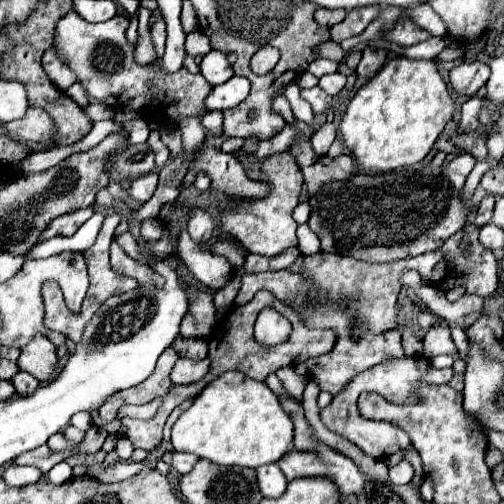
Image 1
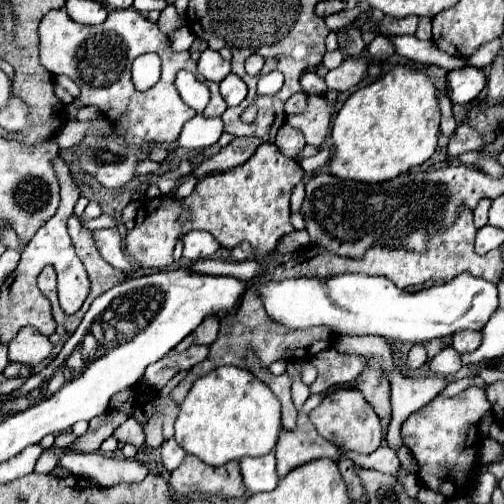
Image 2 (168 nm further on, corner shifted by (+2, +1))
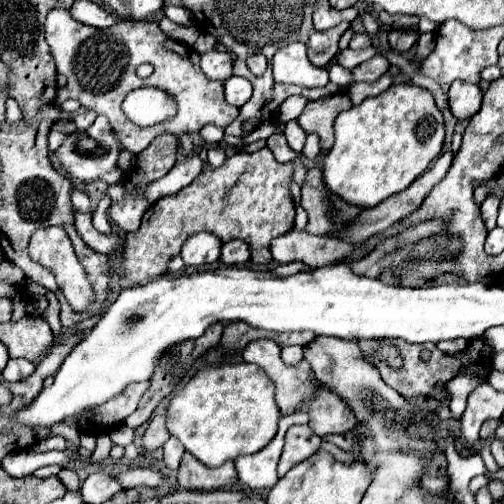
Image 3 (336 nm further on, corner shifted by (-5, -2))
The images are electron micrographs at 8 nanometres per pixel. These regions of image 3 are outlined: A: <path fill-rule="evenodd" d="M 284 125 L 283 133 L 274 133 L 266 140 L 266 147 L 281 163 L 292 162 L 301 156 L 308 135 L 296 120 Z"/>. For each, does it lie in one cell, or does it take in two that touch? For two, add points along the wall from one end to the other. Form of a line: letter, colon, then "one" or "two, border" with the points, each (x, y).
A: two, border (282, 133), (287, 144), (300, 153)

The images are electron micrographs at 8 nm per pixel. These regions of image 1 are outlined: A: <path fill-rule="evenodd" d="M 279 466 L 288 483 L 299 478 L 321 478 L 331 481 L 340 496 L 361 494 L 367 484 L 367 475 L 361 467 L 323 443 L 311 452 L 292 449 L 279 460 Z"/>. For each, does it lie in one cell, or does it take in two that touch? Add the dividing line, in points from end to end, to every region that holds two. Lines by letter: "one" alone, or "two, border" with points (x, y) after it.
A: one

